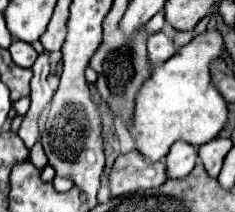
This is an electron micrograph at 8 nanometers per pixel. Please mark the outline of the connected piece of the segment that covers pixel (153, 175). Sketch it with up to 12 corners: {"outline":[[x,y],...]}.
{"outline":[[138,152],[116,158],[108,176],[110,196],[166,182],[164,160]]}

